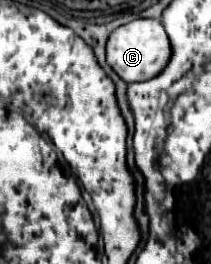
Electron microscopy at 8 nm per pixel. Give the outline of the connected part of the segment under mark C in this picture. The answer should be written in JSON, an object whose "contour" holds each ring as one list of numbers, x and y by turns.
{"contour":[[145,18,133,20,117,28,107,42,109,66,129,84,155,78,159,72,163,72,169,60,171,60,171,42,161,20,145,20]]}

